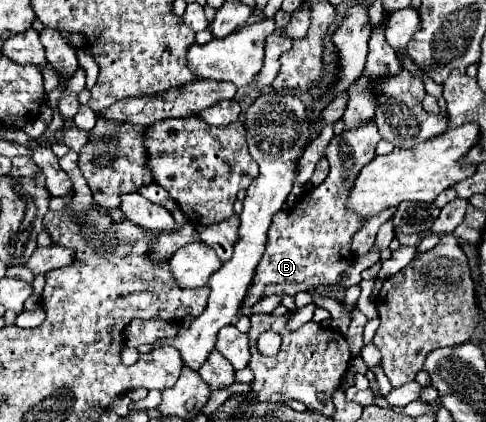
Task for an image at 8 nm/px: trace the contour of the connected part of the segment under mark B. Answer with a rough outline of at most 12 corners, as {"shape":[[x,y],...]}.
{"shape":[[374,118],[330,140],[328,178],[274,214],[242,314],[342,278],[364,224],[344,210]]}

